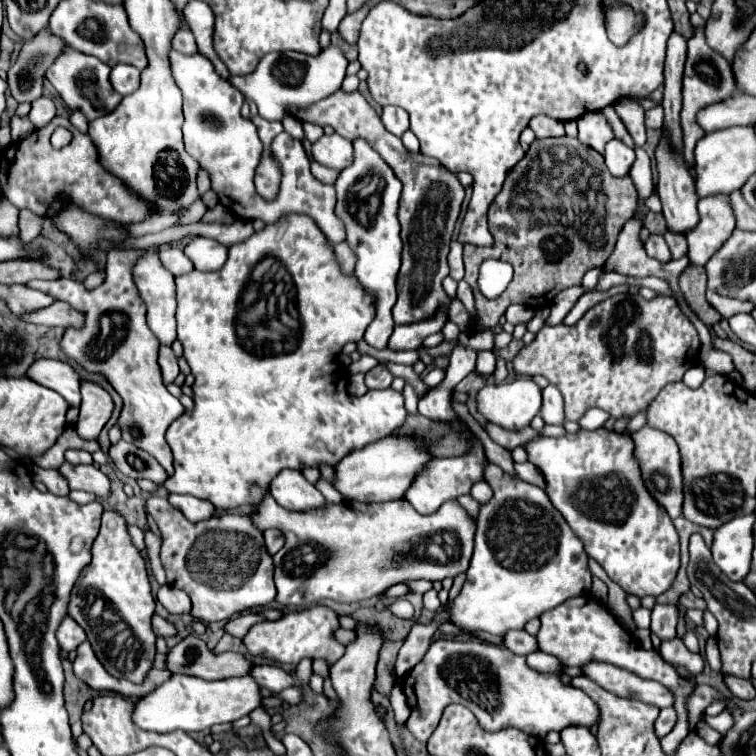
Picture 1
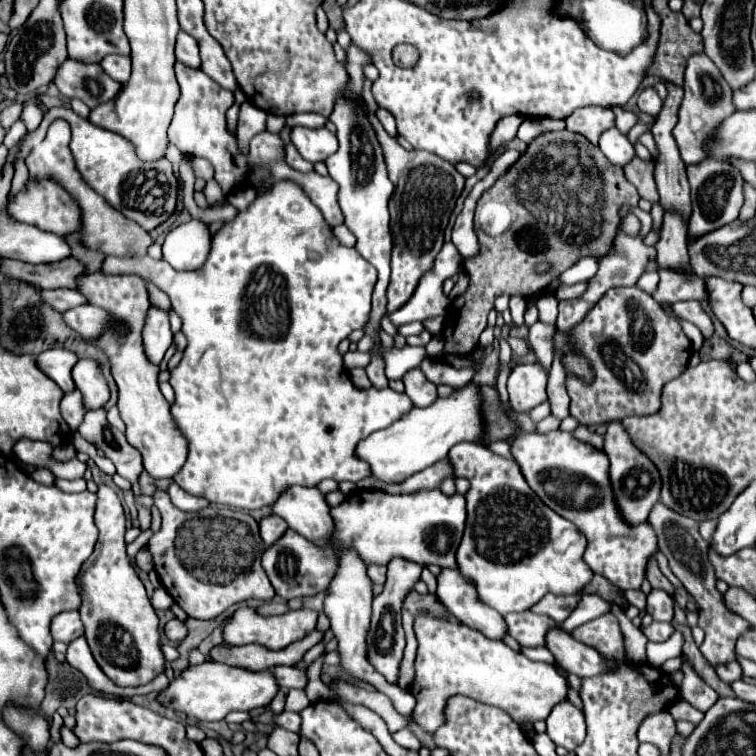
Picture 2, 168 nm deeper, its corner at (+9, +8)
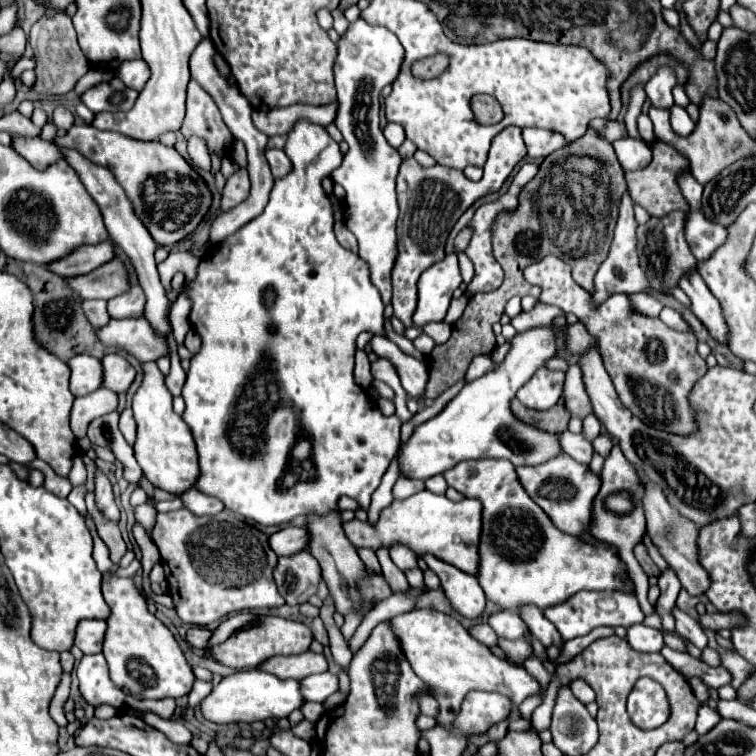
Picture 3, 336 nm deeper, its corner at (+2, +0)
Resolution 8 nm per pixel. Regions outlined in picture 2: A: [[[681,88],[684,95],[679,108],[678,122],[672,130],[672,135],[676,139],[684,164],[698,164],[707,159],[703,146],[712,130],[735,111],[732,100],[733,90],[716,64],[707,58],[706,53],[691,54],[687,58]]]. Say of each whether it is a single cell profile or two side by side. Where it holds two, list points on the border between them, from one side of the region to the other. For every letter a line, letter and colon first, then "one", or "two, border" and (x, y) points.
A: one

